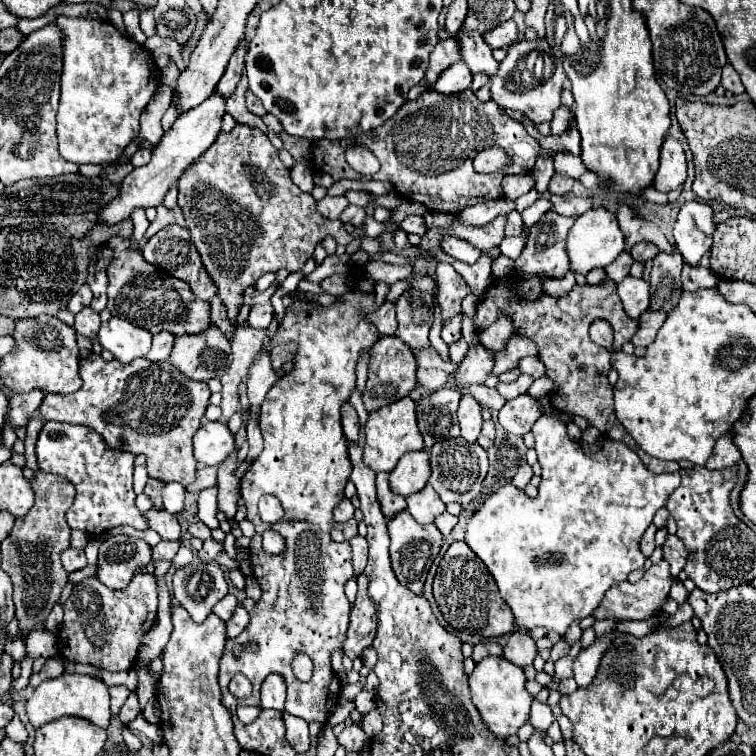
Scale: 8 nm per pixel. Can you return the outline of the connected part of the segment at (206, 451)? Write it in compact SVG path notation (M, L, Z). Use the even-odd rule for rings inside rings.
M204 422L194 434L194 458L204 466L220 466L234 450L234 436L222 422Z

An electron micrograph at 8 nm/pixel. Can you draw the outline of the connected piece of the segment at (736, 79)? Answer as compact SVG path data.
M726 64L726 66L722 68L722 86L724 86L728 92L734 92L734 94L742 94L742 92L744 92L744 86L742 86L742 82L740 82L740 76L736 74L736 70L734 70L730 64Z

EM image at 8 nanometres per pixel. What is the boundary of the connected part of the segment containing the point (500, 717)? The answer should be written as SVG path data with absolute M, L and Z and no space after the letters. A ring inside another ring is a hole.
M488 656L482 662L476 664L474 672L468 676L468 684L470 684L470 696L472 702L476 706L476 710L482 716L482 722L488 726L488 730L498 736L498 738L508 738L512 734L516 734L520 730L522 724L528 722L530 716L530 704L532 704L532 696L530 692L524 688L526 684L526 676L522 672L522 668L514 666L512 662L508 662L506 658L498 658L498 656Z

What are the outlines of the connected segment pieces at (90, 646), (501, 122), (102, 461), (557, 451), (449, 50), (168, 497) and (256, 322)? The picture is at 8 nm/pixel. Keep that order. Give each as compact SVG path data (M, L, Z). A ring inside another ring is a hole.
M138 572L124 590L110 590L98 578L84 578L74 584L72 594L62 604L64 622L58 630L58 652L64 660L92 664L110 672L130 670L134 666L142 636L156 620L156 578Z
M468 88L458 94L438 94L438 92L422 92L414 102L408 102L398 108L398 112L386 120L382 126L378 126L374 132L376 136L362 136L360 142L372 150L372 154L380 160L378 180L390 182L398 194L402 194L410 202L420 202L432 212L452 214L454 222L448 228L430 228L420 242L420 248L428 254L434 254L440 250L440 238L442 234L458 236L472 246L480 248L484 254L476 264L462 264L444 252L434 258L436 262L448 262L456 268L460 276L468 282L474 294L480 294L488 288L492 282L490 266L492 260L486 254L490 248L500 246L504 238L506 216L499 215L485 226L470 226L458 220L458 214L472 204L478 204L480 200L498 200L504 198L502 192L502 178L506 174L520 174L534 168L538 156L540 156L540 144L534 140L524 124L508 118L492 100L480 102L476 94ZM486 148L504 148L508 156L512 158L512 172L490 172L490 174L478 174L472 166L478 152Z
M46 422L42 426L36 452L38 452L40 470L66 476L76 488L74 504L66 512L66 520L70 528L82 530L92 536L100 536L106 530L124 524L138 530L148 528L146 518L134 504L136 498L132 490L134 454L108 448L106 442L86 426L72 426L60 422Z
M554 416L538 418L532 426L532 434L542 466L538 498L528 498L526 492L512 484L498 488L484 500L480 510L472 514L464 542L494 576L500 596L512 608L518 626L528 630L542 626L562 636L574 620L582 620L598 608L608 588L626 580L632 570L644 566L646 558L640 552L638 542L652 524L656 510L662 508L666 498L680 486L680 474L652 474L634 450L610 438L600 438L594 444L570 440L566 424Z
M454 36L444 42L438 42L430 54L430 64L426 68L426 76L424 76L426 86L432 88L432 84L438 80L440 72L458 60L460 60L460 48L458 48L458 40Z
M168 482L164 488L162 488L162 502L164 502L164 508L170 512L170 514L176 514L182 510L184 506L184 486L178 484L178 482Z
M266 302L266 304L256 304L252 310L250 310L250 318L248 318L248 324L258 328L258 330L264 330L270 326L274 318L274 306L272 302Z

